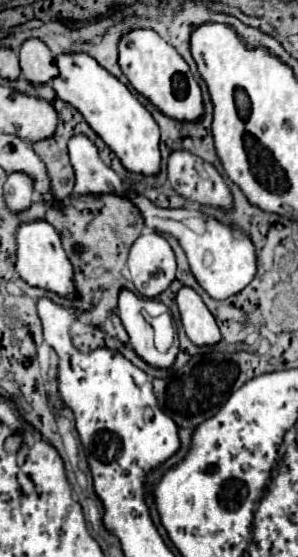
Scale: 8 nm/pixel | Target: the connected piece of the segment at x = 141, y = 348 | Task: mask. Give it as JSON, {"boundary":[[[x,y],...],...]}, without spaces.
{"boundary":[[[122,288],[120,292],[120,300],[118,300],[118,316],[130,336],[130,346],[132,350],[150,366],[160,368],[160,370],[168,370],[178,354],[178,344],[174,344],[168,352],[158,352],[154,348],[154,330],[152,326],[144,320],[142,310],[146,310],[150,316],[158,316],[162,312],[168,312],[168,308],[158,302],[158,300],[146,300],[146,298],[138,298],[134,292]]]}

